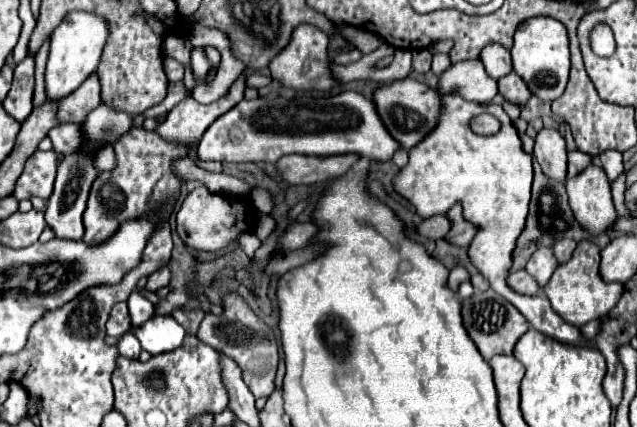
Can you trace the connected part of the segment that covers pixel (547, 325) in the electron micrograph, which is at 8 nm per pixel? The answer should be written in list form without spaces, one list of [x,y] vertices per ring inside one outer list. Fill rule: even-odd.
[[[444,95],[444,111],[442,111],[442,121],[438,123],[438,127],[422,141],[418,143],[418,147],[410,149],[410,161],[406,167],[400,169],[400,173],[394,177],[394,189],[406,197],[414,207],[416,213],[420,217],[430,217],[430,215],[438,215],[438,213],[446,213],[456,201],[462,201],[464,207],[464,219],[478,225],[478,233],[470,243],[468,255],[470,261],[476,265],[476,269],[490,281],[490,287],[500,293],[504,299],[508,299],[530,323],[532,329],[540,331],[542,335],[556,339],[564,345],[580,345],[580,347],[594,347],[596,343],[592,339],[586,339],[582,335],[582,331],[570,323],[566,323],[562,317],[558,317],[552,307],[550,301],[546,299],[546,295],[534,295],[534,297],[526,297],[526,295],[518,295],[514,291],[510,291],[510,287],[506,287],[506,275],[512,267],[512,249],[514,243],[518,239],[518,235],[522,233],[524,221],[526,221],[526,213],[528,213],[528,203],[530,203],[530,187],[532,187],[532,157],[522,149],[522,141],[518,137],[518,131],[514,129],[512,121],[508,119],[508,115],[504,113],[502,105],[496,103],[470,103],[464,101],[458,95]],[[480,113],[490,113],[500,121],[500,131],[494,135],[476,135],[470,131],[468,121]]]

